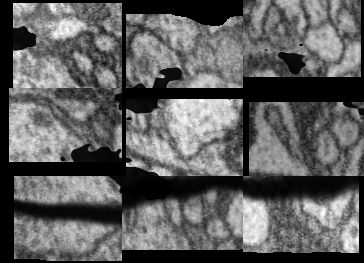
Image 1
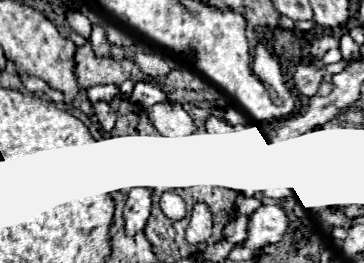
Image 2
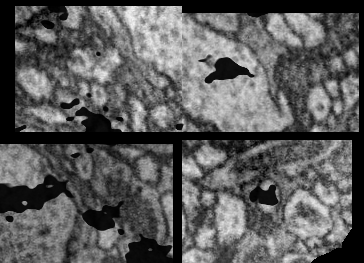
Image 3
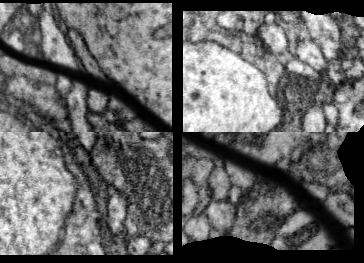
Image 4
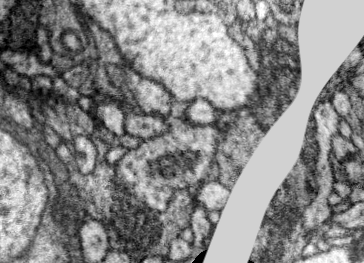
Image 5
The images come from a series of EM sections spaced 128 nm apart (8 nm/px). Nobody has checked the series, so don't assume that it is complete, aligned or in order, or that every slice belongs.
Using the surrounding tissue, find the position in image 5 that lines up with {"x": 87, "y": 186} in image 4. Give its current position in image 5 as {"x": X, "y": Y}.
{"x": 69, "y": 199}

